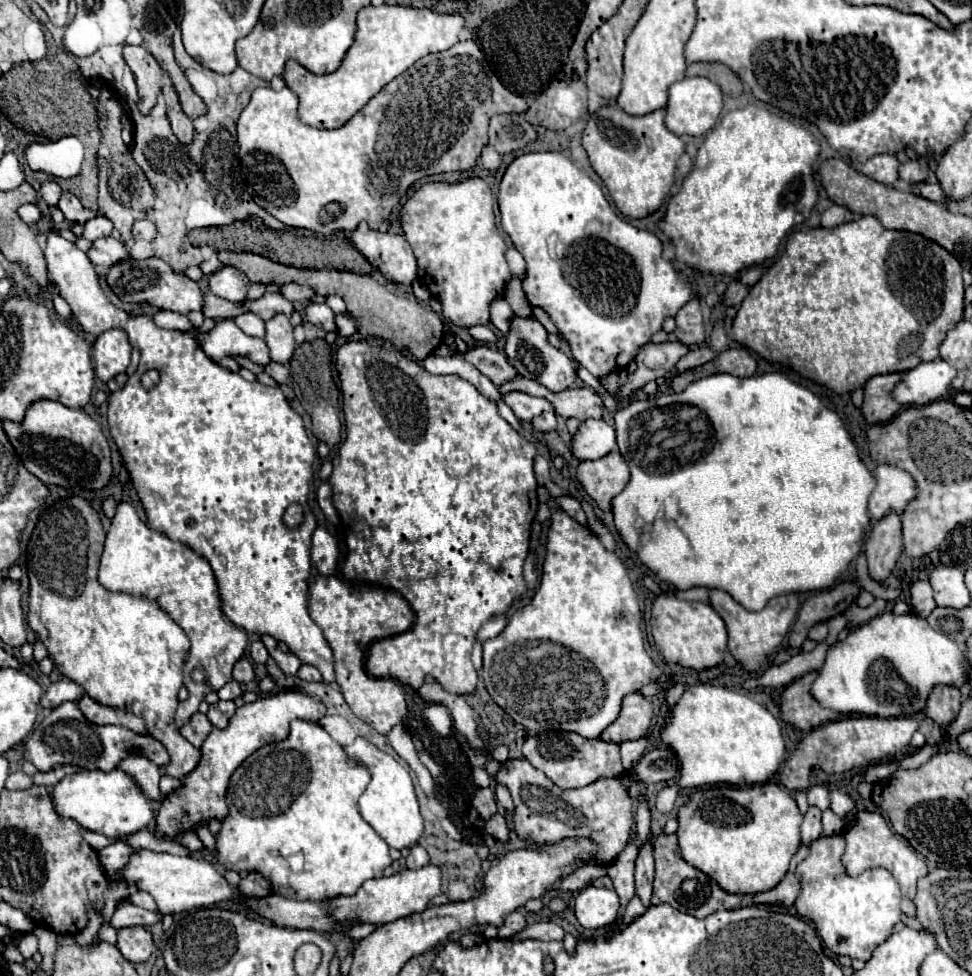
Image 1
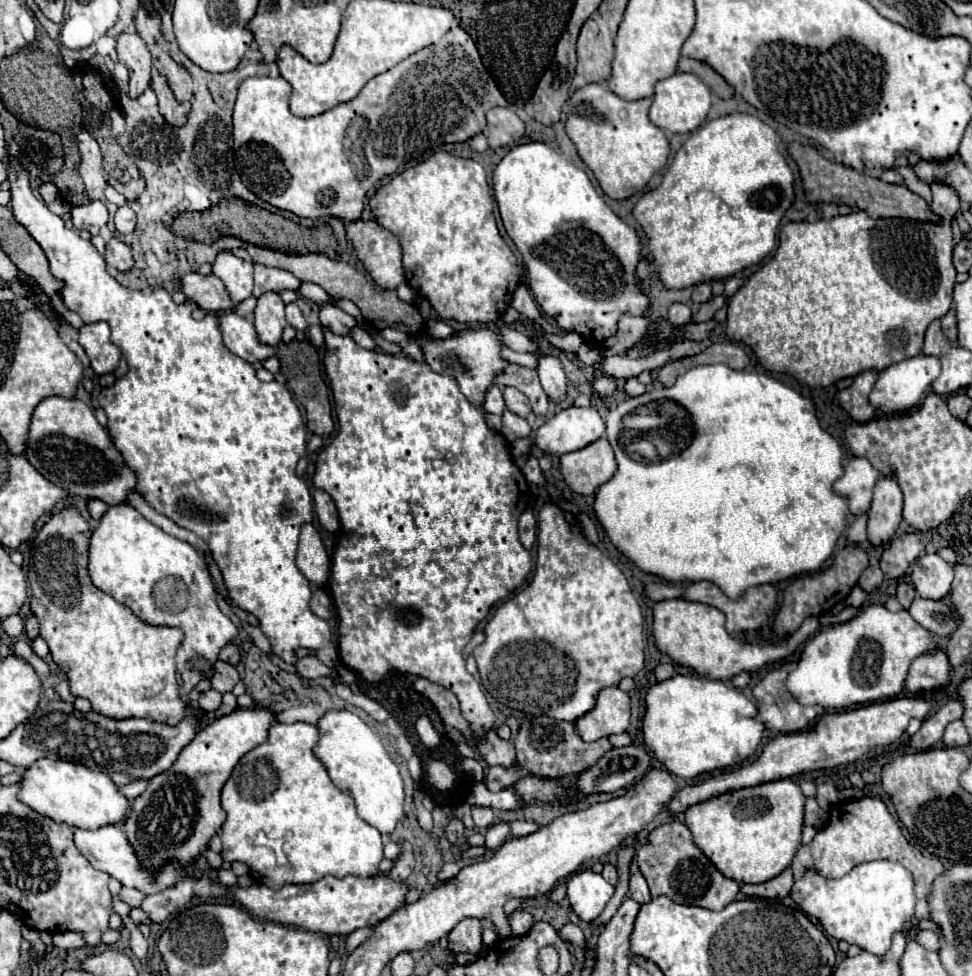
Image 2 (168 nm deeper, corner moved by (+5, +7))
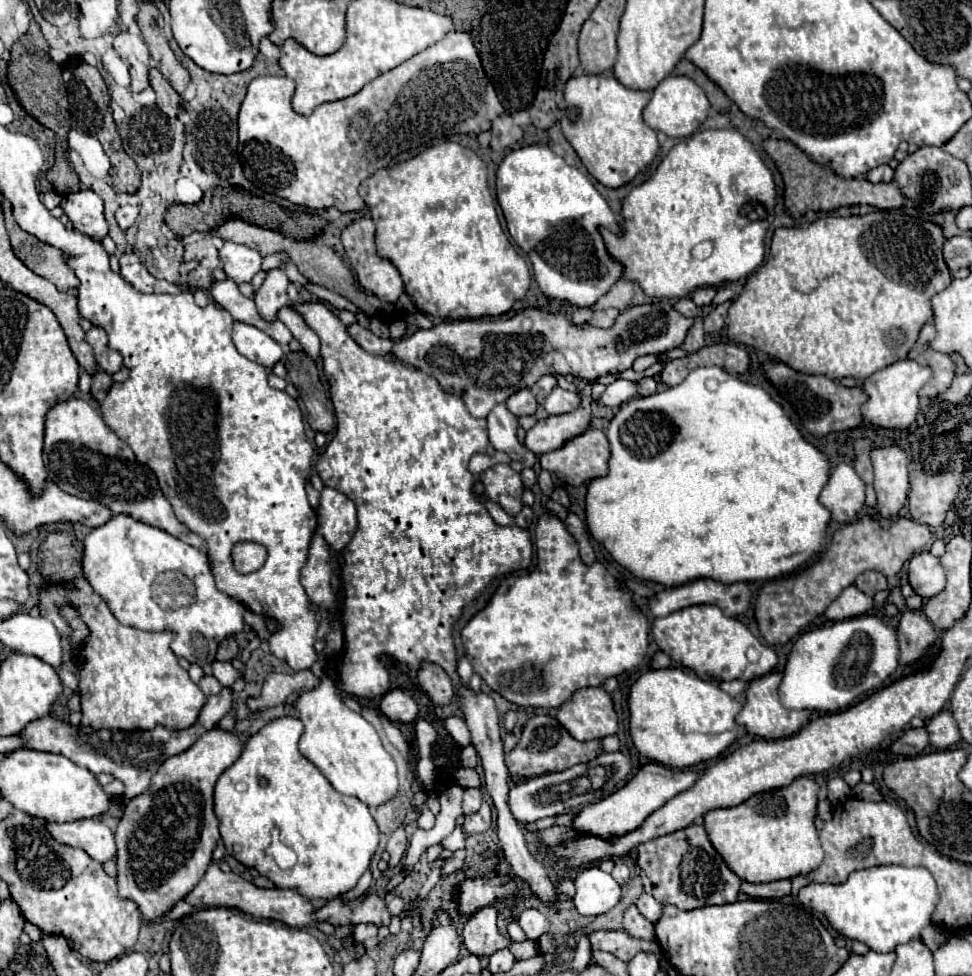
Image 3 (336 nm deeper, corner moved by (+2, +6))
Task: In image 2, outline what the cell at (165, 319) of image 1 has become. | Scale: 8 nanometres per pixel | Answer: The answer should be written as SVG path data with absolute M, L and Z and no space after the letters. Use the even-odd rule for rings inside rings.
M226 311L220 315L220 327L222 327L222 339L224 345L238 357L256 363L272 357L276 353L274 347L262 345L256 329L252 323L248 323L244 317L236 315L234 311Z

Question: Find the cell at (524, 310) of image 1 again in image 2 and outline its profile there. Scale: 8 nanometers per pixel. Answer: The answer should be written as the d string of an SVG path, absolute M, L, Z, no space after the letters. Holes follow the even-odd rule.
M542 331L542 335L544 335L552 345L556 345L556 347L560 347L560 349L566 349L566 351L576 351L576 349L584 343L584 339L582 339L578 333L564 333L562 337L556 337L556 335L550 335L550 333L544 333L544 331Z

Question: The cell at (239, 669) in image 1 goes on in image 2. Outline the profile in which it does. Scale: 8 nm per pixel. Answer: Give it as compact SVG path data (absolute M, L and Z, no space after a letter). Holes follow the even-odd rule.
M228 643L222 651L220 651L220 661L226 661L230 665L236 665L240 661L240 651L234 643Z

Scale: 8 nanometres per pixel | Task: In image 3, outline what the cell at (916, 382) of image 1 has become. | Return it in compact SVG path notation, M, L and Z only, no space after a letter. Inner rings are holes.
M909 358L893 362L883 370L877 370L861 384L869 396L869 400L863 404L861 414L881 428L907 428L909 424L915 422L919 412L919 390L923 388L925 382L929 382L931 376L933 372L929 366L921 366L919 362Z

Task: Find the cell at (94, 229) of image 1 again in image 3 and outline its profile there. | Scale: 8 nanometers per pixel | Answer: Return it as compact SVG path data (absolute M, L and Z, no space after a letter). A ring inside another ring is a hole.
M81 190L65 196L61 200L61 208L73 222L75 230L91 234L91 238L95 240L101 240L107 234L105 206L103 200L93 190Z

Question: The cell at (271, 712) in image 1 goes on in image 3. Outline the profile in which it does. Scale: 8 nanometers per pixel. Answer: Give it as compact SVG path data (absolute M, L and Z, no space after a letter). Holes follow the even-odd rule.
M211 728L207 730L189 750L167 758L163 766L157 770L157 774L151 778L149 792L145 796L133 798L123 812L123 818L117 826L115 838L117 838L117 884L119 884L119 896L131 898L139 904L141 920L153 920L157 916L163 916L175 906L183 894L189 894L203 876L203 870L211 864L213 848L219 842L219 820L215 816L213 808L213 790L219 780L219 776L235 764L235 760L241 756L245 748L245 740L237 732L229 732L223 728Z

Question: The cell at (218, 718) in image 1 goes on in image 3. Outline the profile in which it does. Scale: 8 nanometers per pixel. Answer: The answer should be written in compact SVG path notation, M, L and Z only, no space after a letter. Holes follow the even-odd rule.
M203 676L201 682L199 682L199 688L203 690L205 696L215 696L215 694L219 694L223 690L221 684L213 676Z

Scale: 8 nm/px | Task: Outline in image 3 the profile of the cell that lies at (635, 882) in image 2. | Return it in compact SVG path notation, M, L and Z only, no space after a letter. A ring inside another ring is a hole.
M641 894L639 896L639 900L637 900L637 908L639 908L639 912L647 918L647 920L651 920L651 922L657 922L659 920L659 916L661 916L661 910L663 910L663 906L651 896L651 894Z

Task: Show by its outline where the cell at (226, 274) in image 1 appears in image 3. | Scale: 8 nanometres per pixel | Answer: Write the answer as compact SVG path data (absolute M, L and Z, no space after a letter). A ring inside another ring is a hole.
M225 242L219 250L219 256L223 260L223 270L227 278L231 278L235 284L251 282L251 278L261 270L261 254L243 244Z

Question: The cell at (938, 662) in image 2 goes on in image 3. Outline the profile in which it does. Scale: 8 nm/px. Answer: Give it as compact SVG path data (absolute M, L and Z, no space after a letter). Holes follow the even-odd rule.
M905 612L899 620L899 642L901 642L901 664L913 666L927 650L939 640L939 632L925 614Z

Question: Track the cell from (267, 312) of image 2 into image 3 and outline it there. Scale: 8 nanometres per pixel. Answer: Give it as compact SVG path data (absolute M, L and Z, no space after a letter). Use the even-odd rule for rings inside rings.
M275 268L267 272L267 278L263 282L263 286L257 290L255 294L255 304L259 310L259 316L267 322L275 322L277 320L277 312L289 304L287 298L287 286L289 286L289 278L283 270Z

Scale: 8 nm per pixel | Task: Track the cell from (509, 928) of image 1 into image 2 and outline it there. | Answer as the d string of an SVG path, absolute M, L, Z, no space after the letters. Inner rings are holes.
M514 911L510 915L510 929L512 929L512 935L516 937L526 935L532 925L534 925L534 917L528 911Z

